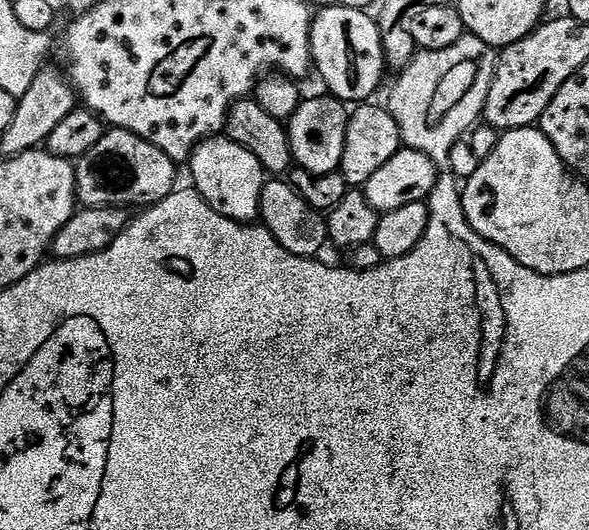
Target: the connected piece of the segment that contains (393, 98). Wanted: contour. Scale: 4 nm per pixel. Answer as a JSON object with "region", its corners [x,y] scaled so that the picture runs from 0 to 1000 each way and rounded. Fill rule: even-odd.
{"region":[[[796,66],[784,68],[754,96],[705,98],[688,130],[674,140],[676,155],[671,157],[659,192],[662,213],[672,225],[672,240],[679,240],[684,275],[727,292],[727,300],[733,300],[745,315],[756,313],[772,270],[786,264],[820,226],[818,211],[829,172],[835,164],[840,121],[839,91]]]}

